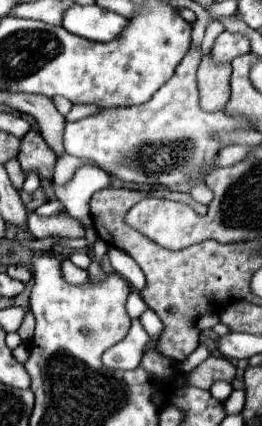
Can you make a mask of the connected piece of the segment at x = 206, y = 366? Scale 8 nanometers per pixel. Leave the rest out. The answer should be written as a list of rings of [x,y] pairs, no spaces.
[[[207,357],[187,377],[187,384],[201,389],[209,389],[213,381],[231,381],[235,377],[235,367],[223,357]]]

